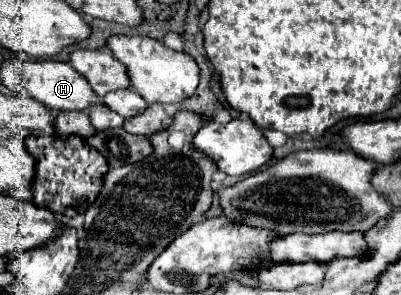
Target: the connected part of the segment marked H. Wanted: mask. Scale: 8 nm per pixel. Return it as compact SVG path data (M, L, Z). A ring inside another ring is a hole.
M26 60L22 62L22 74L20 74L20 86L38 102L42 102L44 106L48 106L54 112L62 112L62 110L82 110L88 112L88 108L92 104L102 102L102 98L98 98L88 80L78 74L70 64L66 62L58 62L58 60Z

